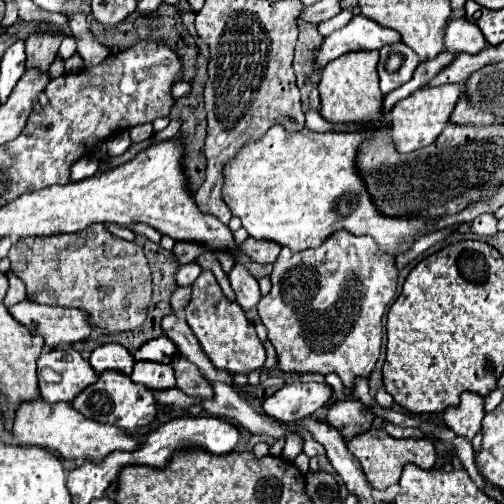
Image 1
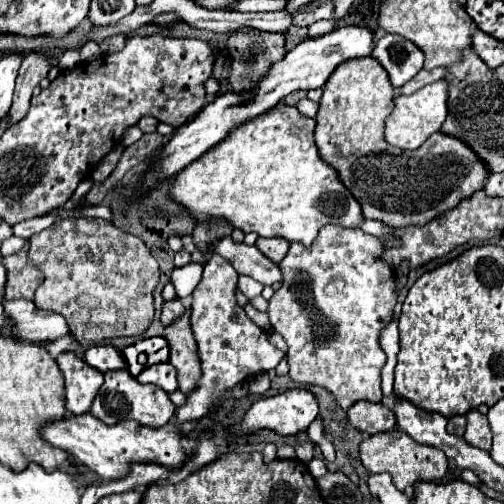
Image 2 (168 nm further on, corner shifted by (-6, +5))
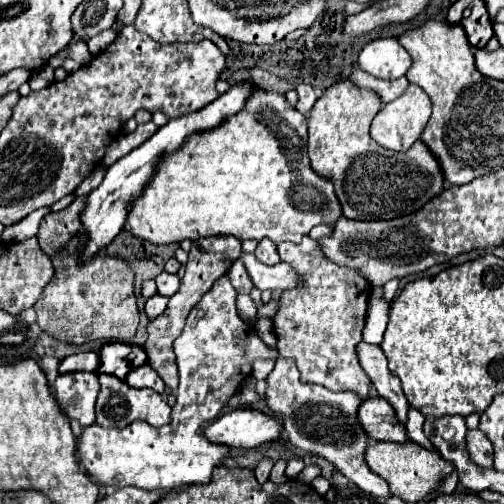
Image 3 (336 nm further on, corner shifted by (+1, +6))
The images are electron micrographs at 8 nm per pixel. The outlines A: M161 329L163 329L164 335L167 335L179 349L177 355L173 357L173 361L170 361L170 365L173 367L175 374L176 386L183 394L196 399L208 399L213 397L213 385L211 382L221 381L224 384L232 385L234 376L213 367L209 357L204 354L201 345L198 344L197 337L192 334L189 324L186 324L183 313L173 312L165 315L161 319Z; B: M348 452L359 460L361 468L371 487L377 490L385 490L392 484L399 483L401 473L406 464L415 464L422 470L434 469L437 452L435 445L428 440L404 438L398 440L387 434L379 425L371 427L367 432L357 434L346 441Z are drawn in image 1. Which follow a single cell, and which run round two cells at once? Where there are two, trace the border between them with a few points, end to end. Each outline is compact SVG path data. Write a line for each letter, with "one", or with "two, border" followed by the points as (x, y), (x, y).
A: two, border (179, 349), (197, 366), (198, 370), (210, 383)
B: one

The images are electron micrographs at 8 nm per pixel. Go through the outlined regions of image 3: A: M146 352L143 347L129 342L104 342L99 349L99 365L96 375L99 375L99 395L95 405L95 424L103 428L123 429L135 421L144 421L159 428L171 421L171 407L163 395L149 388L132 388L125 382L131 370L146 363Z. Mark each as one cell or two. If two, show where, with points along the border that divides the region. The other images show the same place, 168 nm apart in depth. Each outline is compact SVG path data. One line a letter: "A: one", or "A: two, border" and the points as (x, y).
A: two, border (99, 375), (101, 373), (108, 373), (124, 380)

